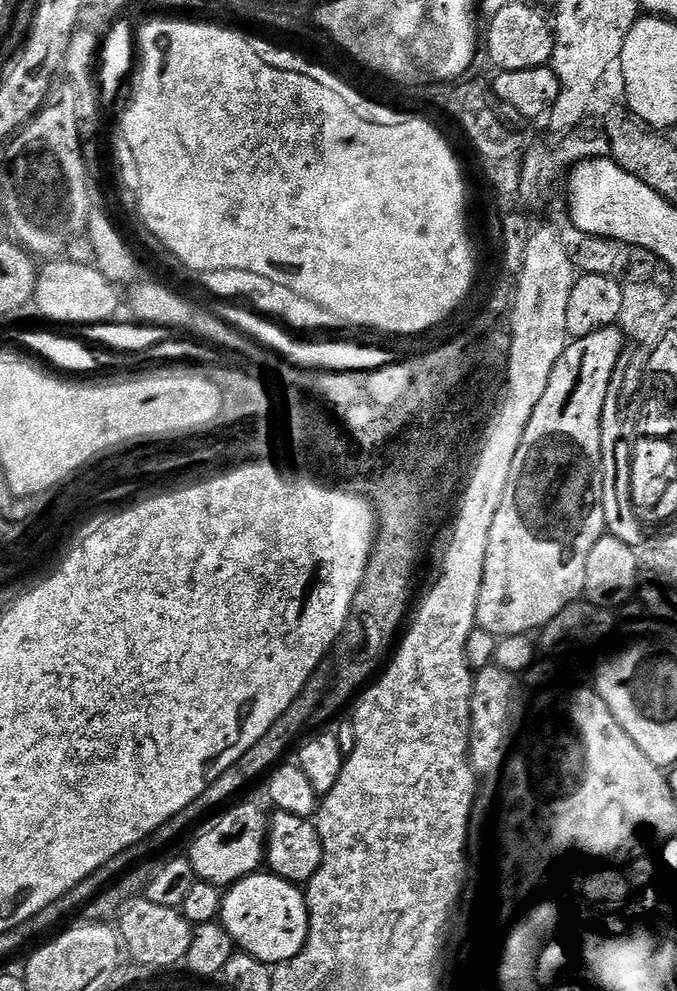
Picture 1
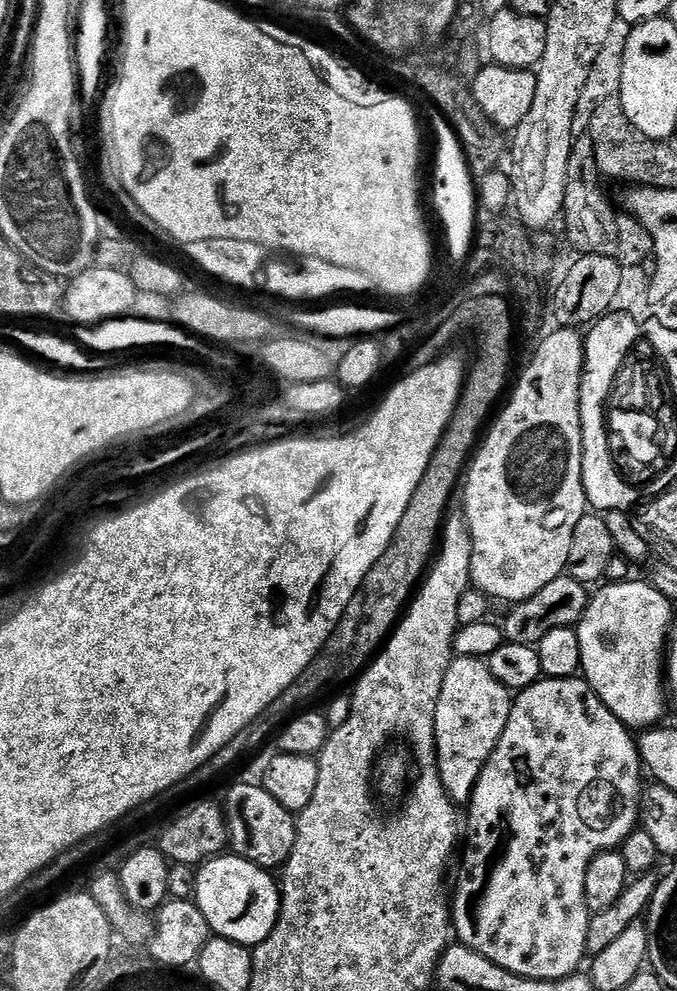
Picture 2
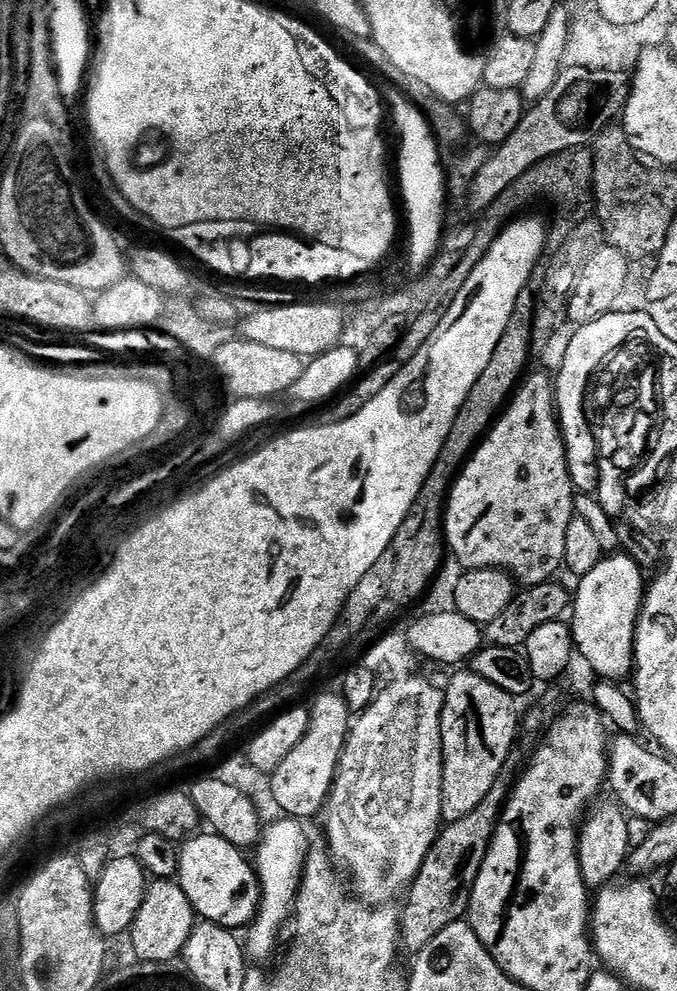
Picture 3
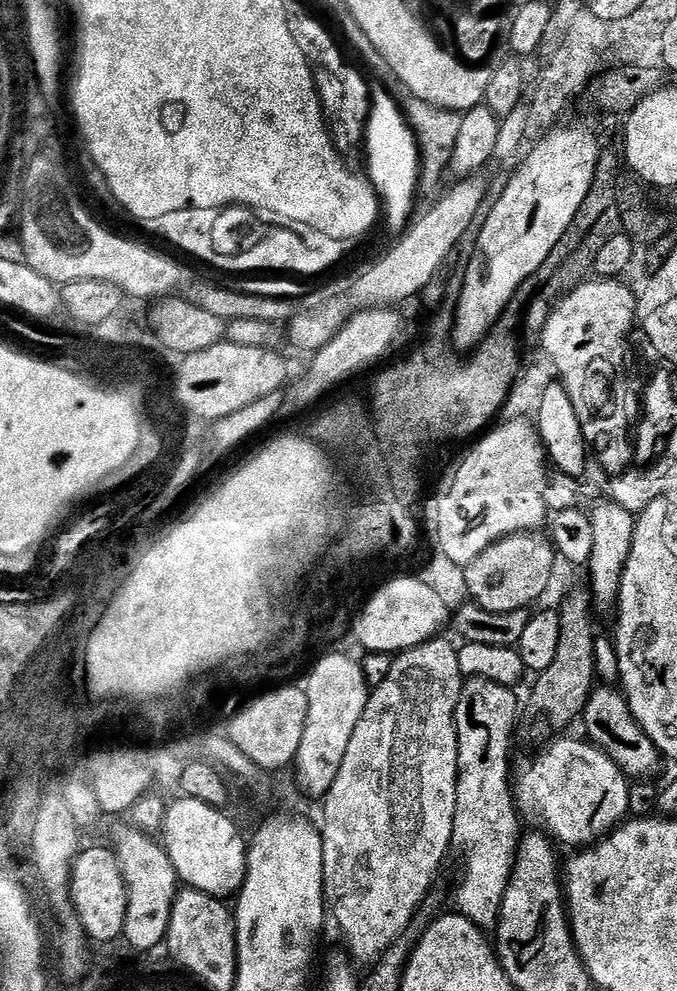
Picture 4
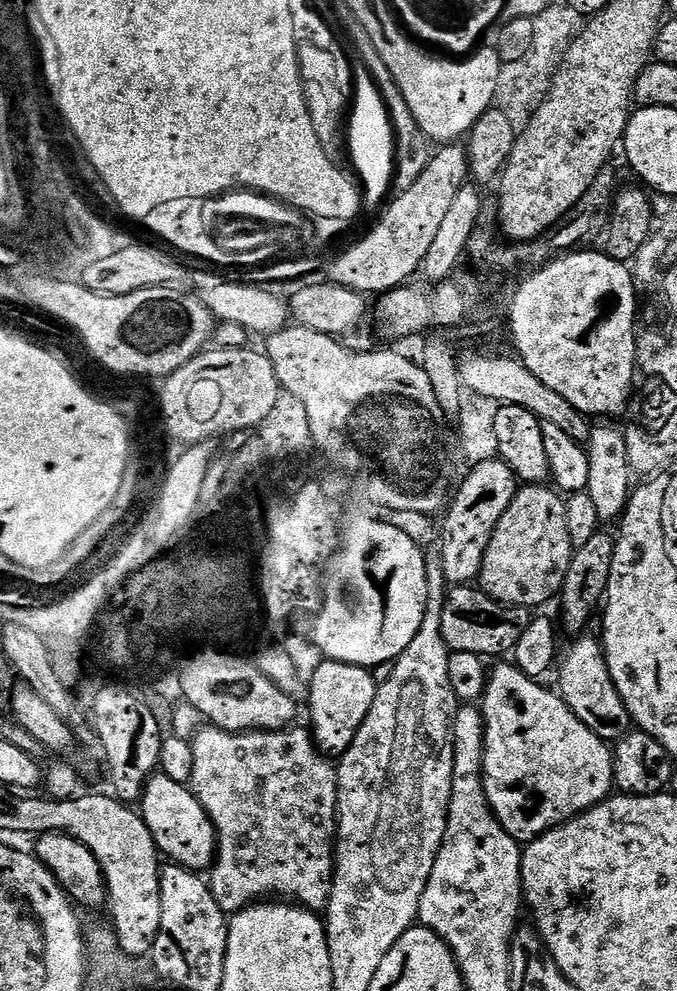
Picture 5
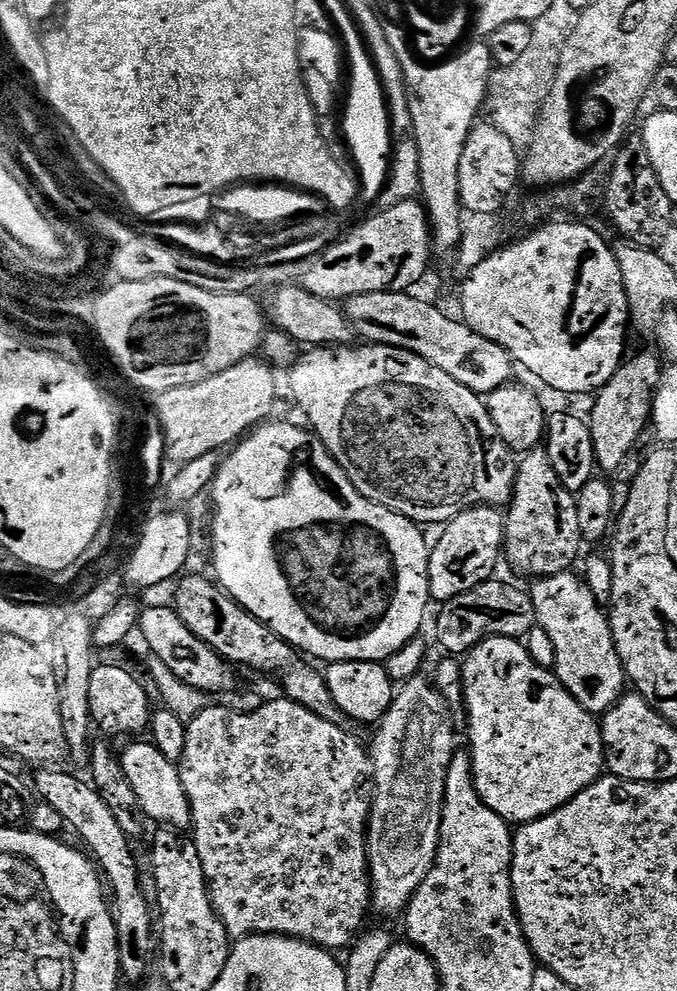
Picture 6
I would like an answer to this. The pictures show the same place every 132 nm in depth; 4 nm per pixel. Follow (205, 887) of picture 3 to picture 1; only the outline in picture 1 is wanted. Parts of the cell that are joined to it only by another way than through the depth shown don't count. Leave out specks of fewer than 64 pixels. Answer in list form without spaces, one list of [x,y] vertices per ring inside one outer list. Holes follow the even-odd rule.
[[[257,870],[227,886],[220,902],[218,920],[237,949],[249,952],[254,959],[263,960],[268,966],[275,966],[293,955],[296,931],[299,928],[301,931],[306,924],[304,892],[296,886],[293,881],[274,876],[267,870]]]

